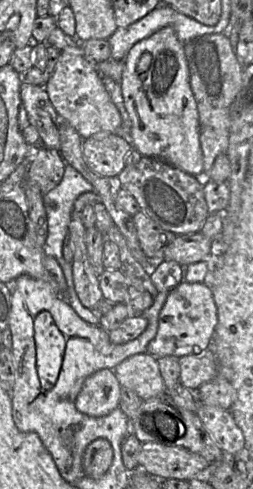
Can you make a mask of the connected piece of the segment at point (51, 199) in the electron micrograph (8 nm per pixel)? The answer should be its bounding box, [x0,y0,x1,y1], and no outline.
[43,164,93,263]

